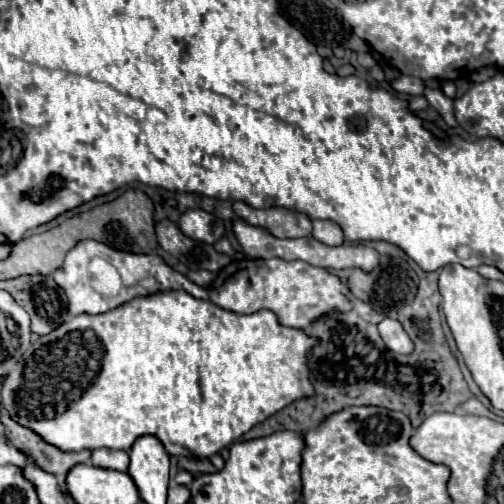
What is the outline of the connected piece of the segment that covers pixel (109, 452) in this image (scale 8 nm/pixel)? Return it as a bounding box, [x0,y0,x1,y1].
[91,449,127,471]

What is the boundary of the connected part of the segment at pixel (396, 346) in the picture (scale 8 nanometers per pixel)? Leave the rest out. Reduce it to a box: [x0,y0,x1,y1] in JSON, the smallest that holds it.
[377,315,413,353]

